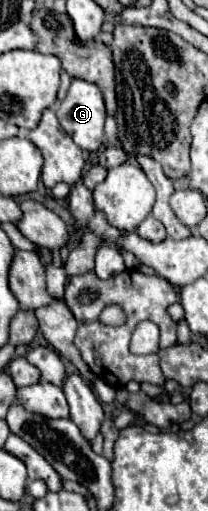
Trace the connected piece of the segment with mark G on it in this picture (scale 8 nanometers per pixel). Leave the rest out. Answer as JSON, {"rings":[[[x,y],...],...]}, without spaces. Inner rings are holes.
{"rings":[[[73,79],[67,97],[57,109],[61,127],[85,151],[97,151],[103,143],[105,103],[99,87],[83,79]]]}

